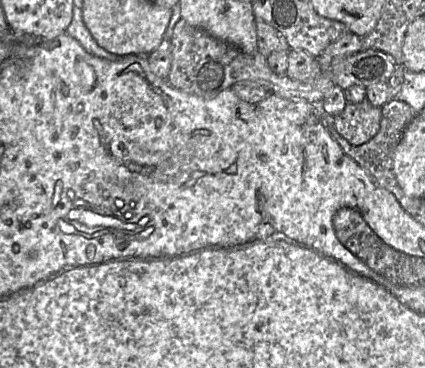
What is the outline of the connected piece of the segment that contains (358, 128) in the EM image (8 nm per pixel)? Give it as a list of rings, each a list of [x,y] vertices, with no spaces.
[[[366,98],[361,103],[347,103],[342,113],[335,117],[337,132],[353,146],[360,146],[371,140],[380,129],[382,109],[373,106]]]

